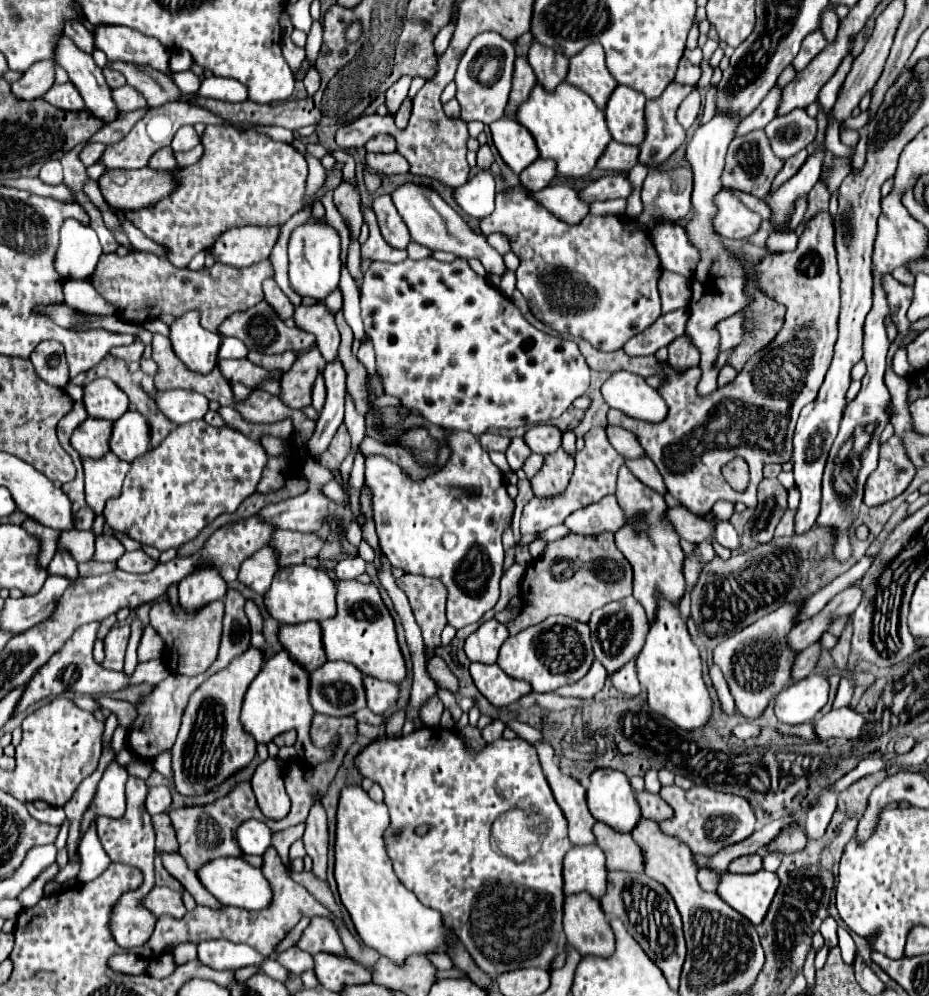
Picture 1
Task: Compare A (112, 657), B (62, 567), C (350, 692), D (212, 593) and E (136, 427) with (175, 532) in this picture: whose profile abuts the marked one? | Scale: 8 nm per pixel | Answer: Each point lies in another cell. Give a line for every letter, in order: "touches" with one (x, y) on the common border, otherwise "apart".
A: apart
B: apart
C: apart
D: apart
E: touches (141, 456)

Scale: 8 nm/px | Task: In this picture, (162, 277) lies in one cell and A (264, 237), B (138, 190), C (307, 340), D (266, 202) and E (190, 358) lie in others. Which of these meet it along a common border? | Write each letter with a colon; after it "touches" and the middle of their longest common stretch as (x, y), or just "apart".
A: touches (241, 267)
B: apart
C: touches (237, 312)
D: touches (173, 264)
E: touches (199, 320)

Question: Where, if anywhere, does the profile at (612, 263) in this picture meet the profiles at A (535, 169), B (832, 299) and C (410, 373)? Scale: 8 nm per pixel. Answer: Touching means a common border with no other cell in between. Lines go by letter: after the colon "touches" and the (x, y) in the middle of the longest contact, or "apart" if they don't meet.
A: touches (526, 188)
B: touches (593, 345)
C: touches (559, 334)

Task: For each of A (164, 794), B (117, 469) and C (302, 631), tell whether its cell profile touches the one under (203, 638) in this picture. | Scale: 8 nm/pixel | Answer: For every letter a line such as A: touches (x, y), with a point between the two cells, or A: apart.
A: apart
B: apart
C: apart

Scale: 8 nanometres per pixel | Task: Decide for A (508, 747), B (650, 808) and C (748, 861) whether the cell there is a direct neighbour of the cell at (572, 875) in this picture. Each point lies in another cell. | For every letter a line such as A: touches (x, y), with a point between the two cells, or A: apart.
A: touches (561, 870)
B: apart
C: apart

